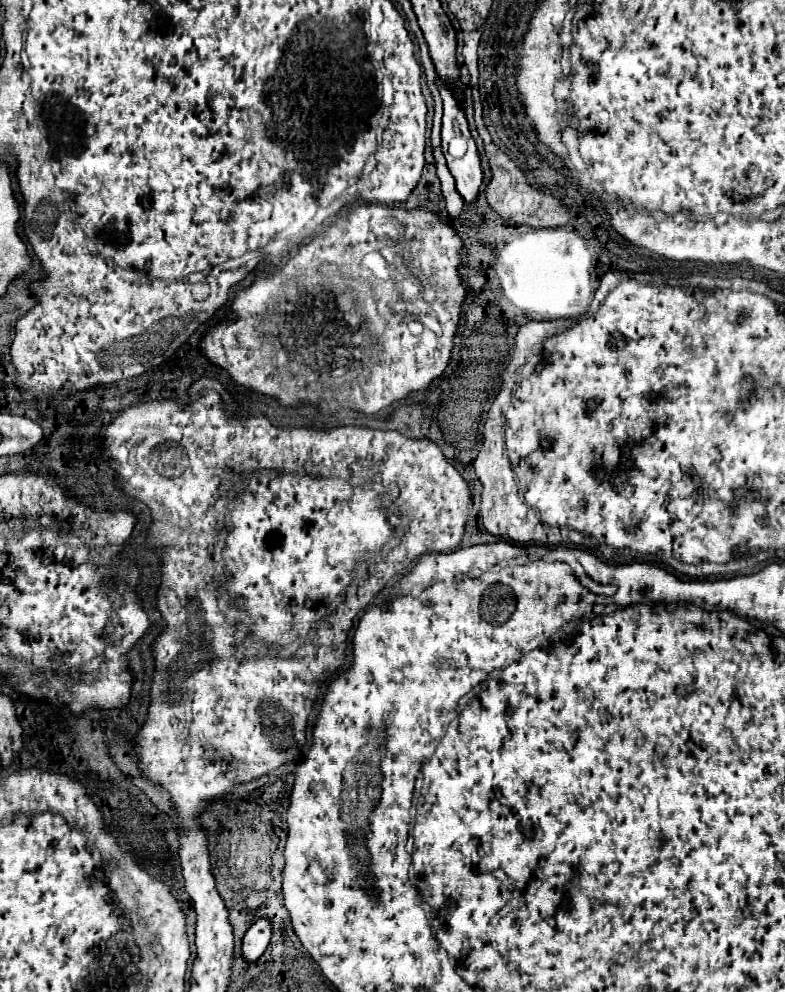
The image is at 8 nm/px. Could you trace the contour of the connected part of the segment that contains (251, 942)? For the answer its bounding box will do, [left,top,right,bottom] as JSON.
[242,918,270,964]

